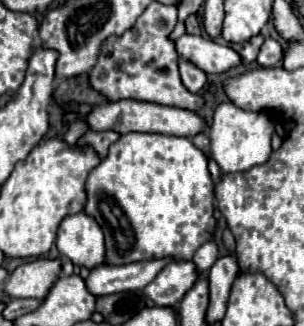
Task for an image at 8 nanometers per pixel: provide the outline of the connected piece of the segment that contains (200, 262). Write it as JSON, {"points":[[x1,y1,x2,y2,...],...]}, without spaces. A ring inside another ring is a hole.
{"points":[[210,241,210,243,206,243,206,245,202,245,200,249,196,250,192,261,198,265,198,269,206,271,206,265,212,265,217,260,217,257,218,246,214,241]]}

